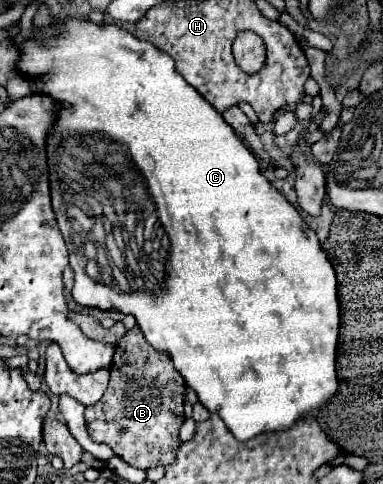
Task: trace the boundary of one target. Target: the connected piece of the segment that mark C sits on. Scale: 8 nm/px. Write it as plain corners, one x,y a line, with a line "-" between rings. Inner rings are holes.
53,19
45,29
33,27
33,37
21,43
23,55
19,69
29,79
35,79
35,91
49,95
59,107
59,115
47,135
47,165
51,185
51,205
57,217
59,231
69,249
69,265
75,275
73,299
81,307
95,307
105,311
121,311
133,315
147,343
157,351
167,351
175,369
191,387
199,401
211,411
223,417
227,429
237,441
247,441
265,431
285,431
307,413
321,407
337,393
335,353
339,337
339,299
335,271
321,249
321,243
311,231
297,209
263,177
259,161
249,147
235,135
235,131
177,71
173,59
121,29
115,23
91,23
89,19

